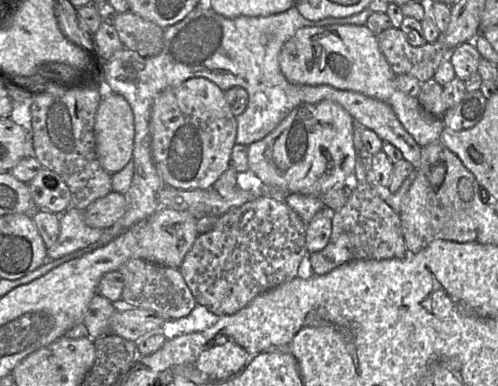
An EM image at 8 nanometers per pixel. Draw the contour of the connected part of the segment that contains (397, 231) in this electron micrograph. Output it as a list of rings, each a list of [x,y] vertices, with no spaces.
[[[358,184],[352,191],[346,204],[336,211],[330,211],[332,231],[328,244],[320,251],[310,254],[314,274],[325,275],[335,268],[354,260],[403,259],[407,249],[401,229],[400,216],[377,194],[370,184]]]

